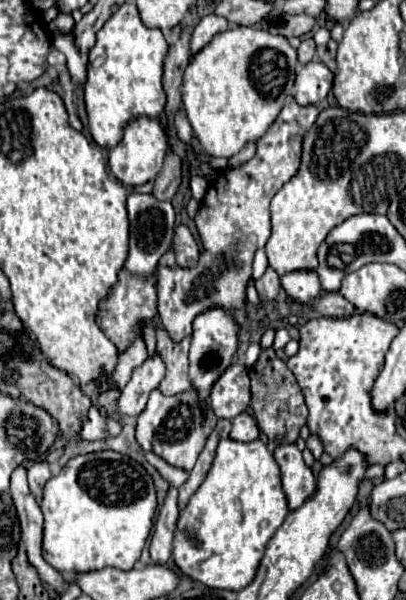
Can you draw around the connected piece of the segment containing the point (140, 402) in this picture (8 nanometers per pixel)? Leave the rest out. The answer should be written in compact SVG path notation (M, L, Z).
M161 357L147 359L141 367L137 367L133 371L131 381L125 385L125 389L117 399L117 407L121 415L137 417L145 409L149 393L159 387L163 377L165 377L165 365Z

